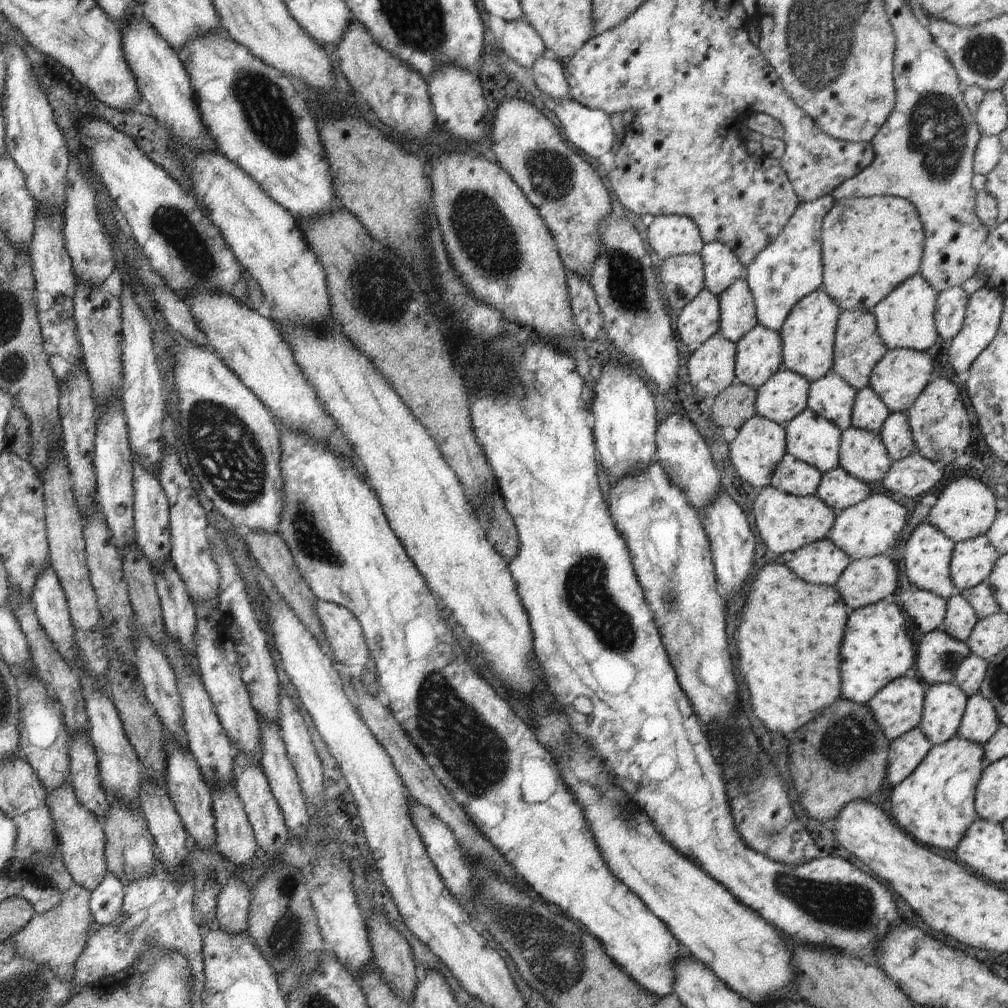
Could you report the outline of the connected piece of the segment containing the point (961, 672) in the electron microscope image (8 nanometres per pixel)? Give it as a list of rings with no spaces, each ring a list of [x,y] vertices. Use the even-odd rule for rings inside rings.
[[[970,654],[961,660],[950,683],[960,688],[967,697],[971,697],[979,692],[986,669],[987,661]]]

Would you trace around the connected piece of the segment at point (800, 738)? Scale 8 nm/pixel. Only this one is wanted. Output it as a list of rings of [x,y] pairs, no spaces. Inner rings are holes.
[[[841,696],[824,708],[822,718],[816,716],[810,724],[798,727],[790,746],[788,768],[792,766],[790,776],[808,816],[824,823],[836,818],[851,800],[875,799],[887,775],[890,743],[866,705]]]

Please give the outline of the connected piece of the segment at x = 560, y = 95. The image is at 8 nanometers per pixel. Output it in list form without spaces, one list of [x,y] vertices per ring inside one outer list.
[[[544,54],[532,66],[534,84],[554,100],[570,99],[569,84],[565,79],[565,69],[557,57]]]

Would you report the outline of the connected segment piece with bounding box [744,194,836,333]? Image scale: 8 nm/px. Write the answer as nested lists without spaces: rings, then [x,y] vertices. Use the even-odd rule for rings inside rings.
[[[823,196],[809,203],[802,203],[785,224],[784,230],[747,266],[744,279],[755,300],[758,322],[777,333],[788,313],[797,302],[823,286],[823,262],[820,231],[824,215],[835,203],[833,196]]]

